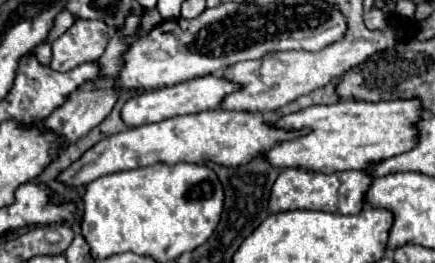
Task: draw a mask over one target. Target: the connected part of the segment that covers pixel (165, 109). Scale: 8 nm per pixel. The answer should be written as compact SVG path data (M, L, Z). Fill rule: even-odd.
M199 76L199 78L175 84L175 86L165 86L165 88L145 92L145 94L137 94L137 96L129 98L121 108L121 120L129 128L135 128L135 126L167 120L171 116L183 116L183 114L195 114L195 112L203 112L203 110L215 110L221 104L223 96L227 92L233 92L235 88L239 88L239 86L223 80L221 76Z

